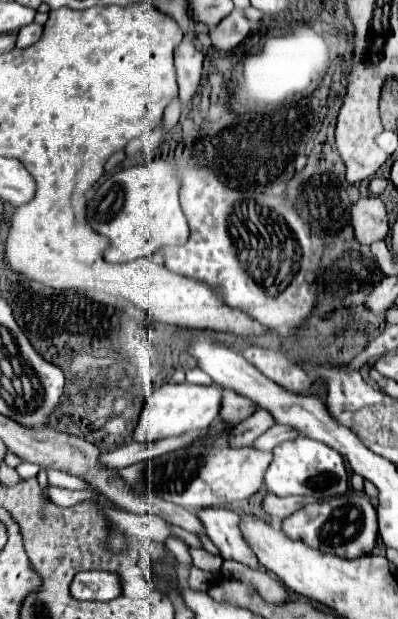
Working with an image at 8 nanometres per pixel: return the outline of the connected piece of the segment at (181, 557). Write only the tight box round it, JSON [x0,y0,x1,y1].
[166,539,190,565]

